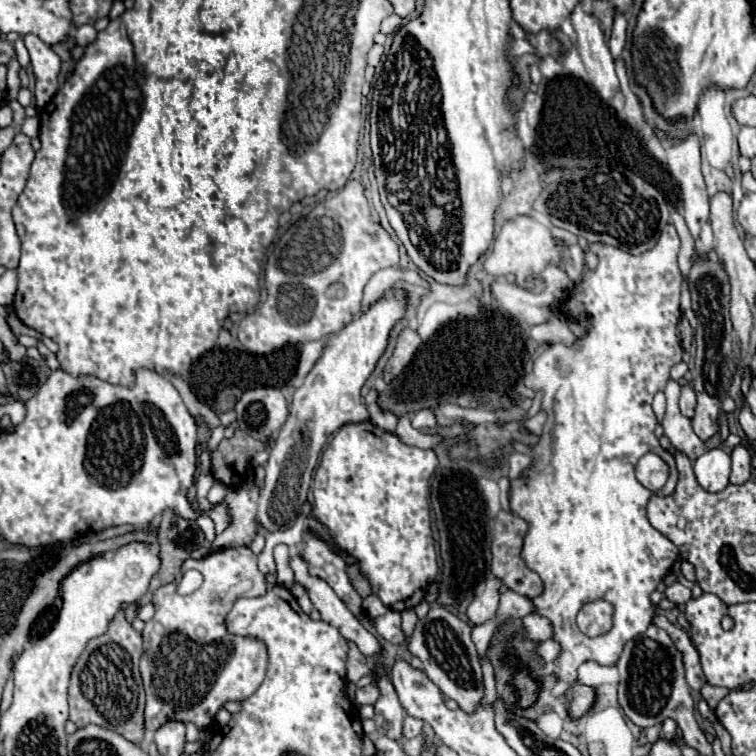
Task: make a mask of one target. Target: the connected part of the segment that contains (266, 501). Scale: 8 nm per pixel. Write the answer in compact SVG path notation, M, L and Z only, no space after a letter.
M397 291L395 295L389 295L389 297L383 297L381 301L377 301L369 311L365 311L365 313L361 311L355 321L345 325L343 331L339 331L337 335L333 335L327 341L327 347L325 347L321 359L311 369L311 373L307 375L305 385L301 385L293 395L289 419L287 419L285 427L277 433L273 451L269 455L269 461L265 463L265 485L263 485L263 489L259 489L257 485L249 485L249 483L241 485L241 509L229 509L227 511L229 513L229 525L223 533L215 535L215 541L211 543L213 551L215 549L225 549L225 547L251 545L251 541L255 539L257 523L263 525L263 529L267 529L267 531L283 531L283 529L289 529L297 521L297 515L299 515L303 503L307 501L307 491L309 491L309 485L311 485L311 473L317 465L317 459L319 459L319 453L321 453L323 445L327 443L327 437L331 433L335 433L345 423L369 421L369 411L361 403L361 387L367 381L367 377L371 375L371 371L375 369L375 363L379 361L379 357L383 355L383 351L387 347L387 341L389 341L391 327L403 317L403 313L405 313L405 291Z

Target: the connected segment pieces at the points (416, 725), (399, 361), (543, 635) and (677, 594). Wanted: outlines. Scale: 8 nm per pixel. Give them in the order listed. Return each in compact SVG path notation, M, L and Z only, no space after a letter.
M405 717L405 721L403 721L403 735L405 735L405 739L417 737L421 733L421 727L423 727L423 721L419 721L415 717Z
M403 329L399 333L395 351L393 351L393 355L391 355L391 359L387 361L387 367L385 367L385 373L389 375L387 379L393 379L395 375L399 375L409 365L409 361L413 359L419 343L421 343L421 339L413 329Z
M531 613L523 619L523 625L525 625L525 631L529 635L529 639L535 639L535 641L547 641L553 637L553 625L551 621L547 621L547 617L539 615L539 613Z
M673 583L671 587L665 589L665 597L669 601L673 601L675 605L683 605L683 603L687 603L691 599L691 589L681 585L681 583Z

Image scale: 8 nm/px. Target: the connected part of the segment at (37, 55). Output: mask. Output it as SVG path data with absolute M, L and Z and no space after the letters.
M25 35L23 41L31 55L31 67L37 77L35 103L37 103L37 107L43 107L47 101L51 101L51 97L55 95L55 91L59 87L57 75L61 69L61 59L47 43L43 43L35 35Z

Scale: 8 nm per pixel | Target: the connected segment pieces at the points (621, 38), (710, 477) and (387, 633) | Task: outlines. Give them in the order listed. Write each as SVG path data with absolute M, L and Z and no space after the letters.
M615 9L613 27L611 27L611 37L609 37L609 41L607 41L613 57L621 57L621 51L623 51L623 47L625 47L625 29L627 29L625 15Z
M709 449L703 453L695 463L695 477L699 485L705 491L717 493L723 491L729 485L729 473L731 473L731 457L723 449Z
M387 611L385 615L375 617L373 627L389 643L399 645L399 643L405 643L405 639L407 639L401 631L401 615L397 611Z

